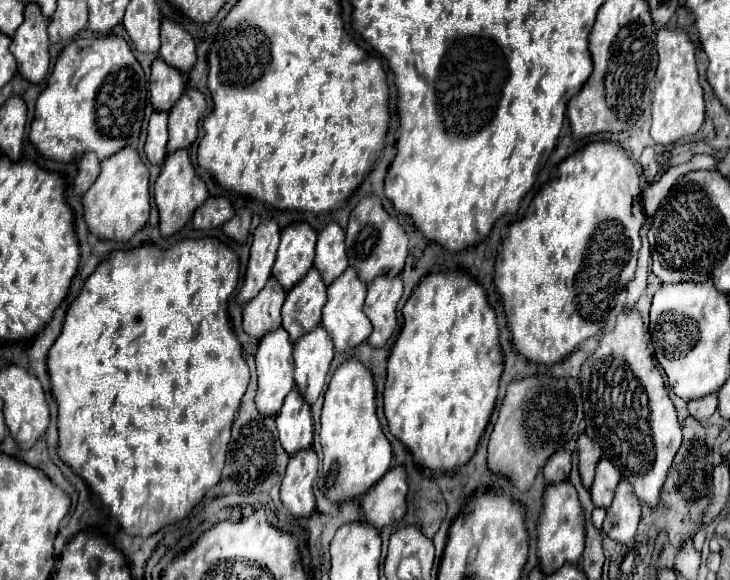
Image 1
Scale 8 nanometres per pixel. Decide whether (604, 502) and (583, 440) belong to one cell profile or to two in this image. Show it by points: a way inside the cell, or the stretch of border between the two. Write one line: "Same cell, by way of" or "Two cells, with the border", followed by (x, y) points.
Two cells, with the border (589, 490), (592, 486), (595, 477), (596, 467), (598, 466), (600, 459), (603, 458)

